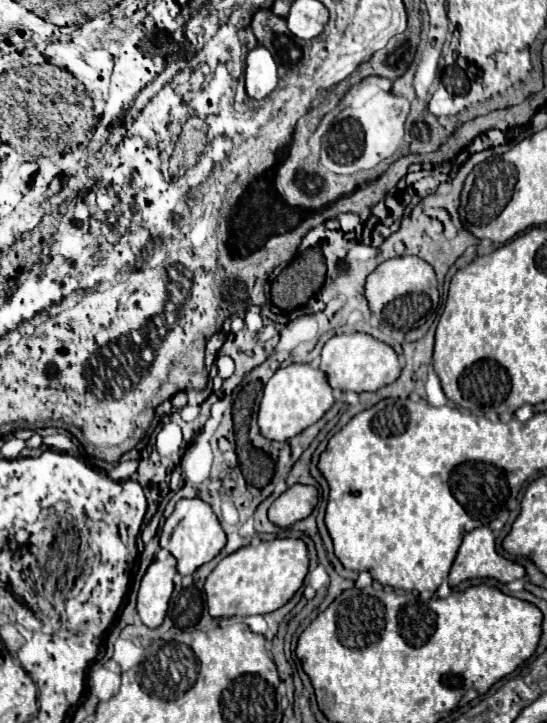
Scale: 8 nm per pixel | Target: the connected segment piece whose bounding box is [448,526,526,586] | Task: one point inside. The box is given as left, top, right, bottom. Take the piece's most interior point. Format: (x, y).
(477, 558)

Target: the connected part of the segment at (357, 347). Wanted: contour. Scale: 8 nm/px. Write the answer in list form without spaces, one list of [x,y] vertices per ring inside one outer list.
[[[354,332],[354,334],[338,334],[332,336],[324,348],[322,348],[322,362],[320,370],[326,372],[328,382],[336,390],[352,390],[352,392],[374,392],[386,384],[392,384],[400,372],[402,366],[398,362],[398,354],[382,340],[376,340],[374,336],[366,332]]]

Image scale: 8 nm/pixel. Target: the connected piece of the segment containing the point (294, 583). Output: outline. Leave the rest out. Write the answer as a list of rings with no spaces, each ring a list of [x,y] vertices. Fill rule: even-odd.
[[[274,538],[260,540],[256,546],[248,544],[218,562],[206,578],[206,602],[210,616],[232,618],[268,614],[282,608],[296,590],[304,584],[308,572],[308,548],[300,538]]]

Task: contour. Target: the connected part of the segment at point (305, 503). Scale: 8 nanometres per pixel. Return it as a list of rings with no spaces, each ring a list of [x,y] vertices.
[[[294,484],[284,494],[280,494],[268,508],[268,518],[282,528],[310,516],[318,502],[318,490],[308,484]]]

